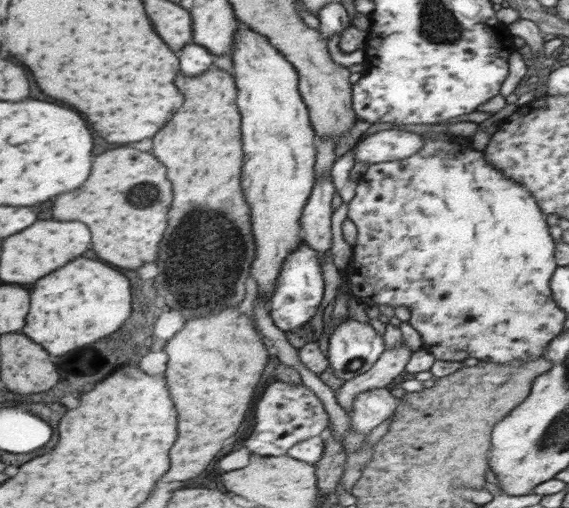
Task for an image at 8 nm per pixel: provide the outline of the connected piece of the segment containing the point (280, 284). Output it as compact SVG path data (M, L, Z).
M302 243L282 263L281 273L277 276L276 286L268 306L274 324L284 332L302 327L320 310L320 302L324 296L324 281L317 254L318 252L309 245Z

